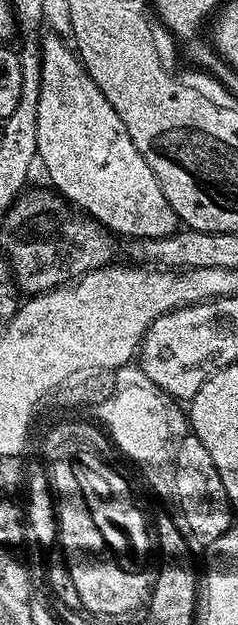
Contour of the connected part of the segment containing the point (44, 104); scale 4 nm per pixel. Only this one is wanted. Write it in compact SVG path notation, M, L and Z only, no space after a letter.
M45 36L41 47L41 95L38 96L36 155L39 164L44 164L44 169L52 180L51 188L77 210L99 221L105 229L121 238L165 237L175 233L178 218L170 207L154 171L150 171L138 147L134 147L134 139L130 139L126 123L118 119L118 111L110 107L106 95L98 91L94 79L90 79L73 46L65 41L60 37Z

